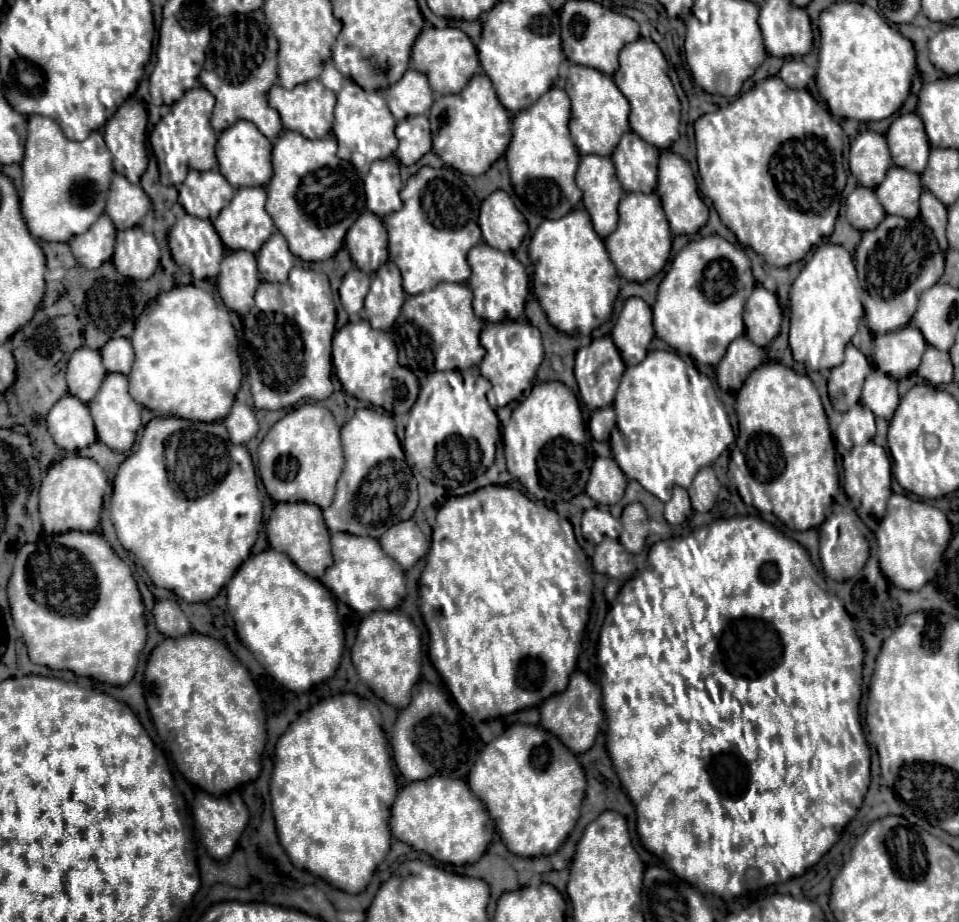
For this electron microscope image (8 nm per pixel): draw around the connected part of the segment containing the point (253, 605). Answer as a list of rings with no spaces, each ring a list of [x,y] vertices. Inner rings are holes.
[[[269,548],[245,560],[227,584],[227,604],[239,640],[249,648],[249,652],[267,670],[267,674],[287,690],[307,692],[311,686],[331,678],[339,668],[345,646],[345,632],[337,616],[335,598],[319,580],[311,580],[305,572],[299,572],[299,568],[295,568],[295,564],[291,564],[291,560],[283,556],[283,552],[275,552],[273,548]]]

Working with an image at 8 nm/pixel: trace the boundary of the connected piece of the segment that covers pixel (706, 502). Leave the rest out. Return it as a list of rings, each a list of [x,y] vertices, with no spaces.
[[[705,466],[697,472],[689,486],[689,498],[695,512],[709,512],[715,506],[719,486],[721,484],[711,466]]]

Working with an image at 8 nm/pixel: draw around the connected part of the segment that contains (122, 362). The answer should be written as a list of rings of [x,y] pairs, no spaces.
[[[129,338],[109,340],[101,348],[101,356],[103,356],[103,366],[107,372],[119,372],[127,376],[133,366],[133,348]]]

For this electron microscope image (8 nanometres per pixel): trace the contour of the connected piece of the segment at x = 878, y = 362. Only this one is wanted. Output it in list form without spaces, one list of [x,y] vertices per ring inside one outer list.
[[[909,324],[901,330],[875,336],[873,362],[883,374],[895,380],[903,380],[919,368],[925,348],[927,342],[923,340],[923,334],[919,332],[919,328]]]

